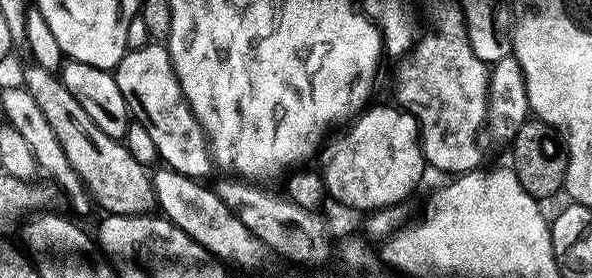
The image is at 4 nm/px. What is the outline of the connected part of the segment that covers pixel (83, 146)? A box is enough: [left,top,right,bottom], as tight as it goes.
[21,64,156,215]

